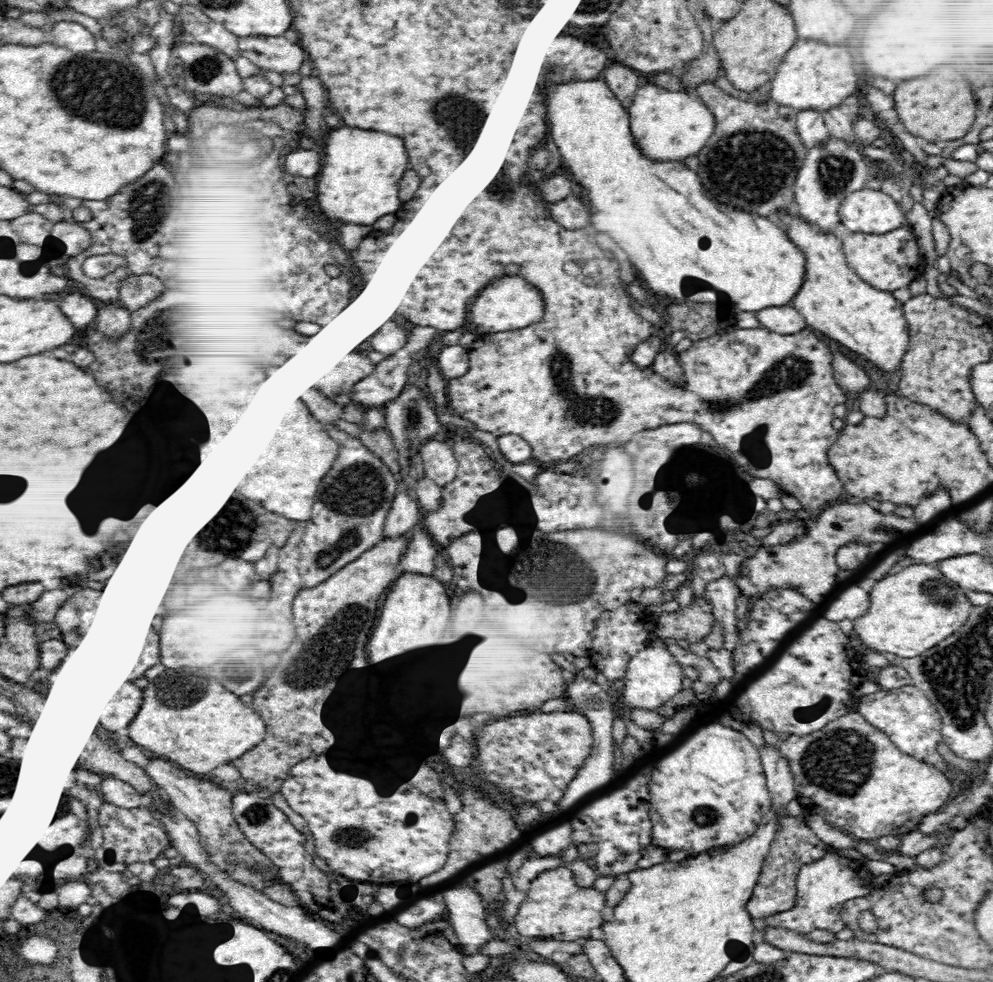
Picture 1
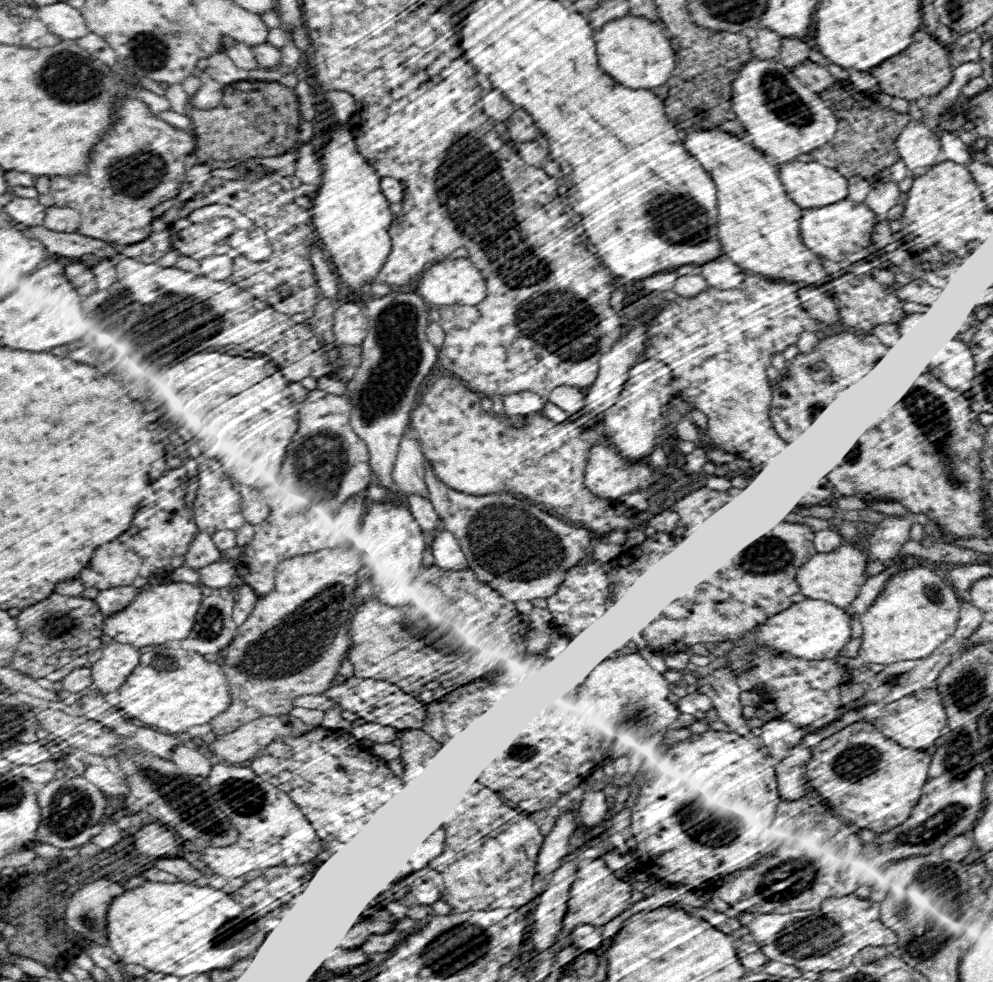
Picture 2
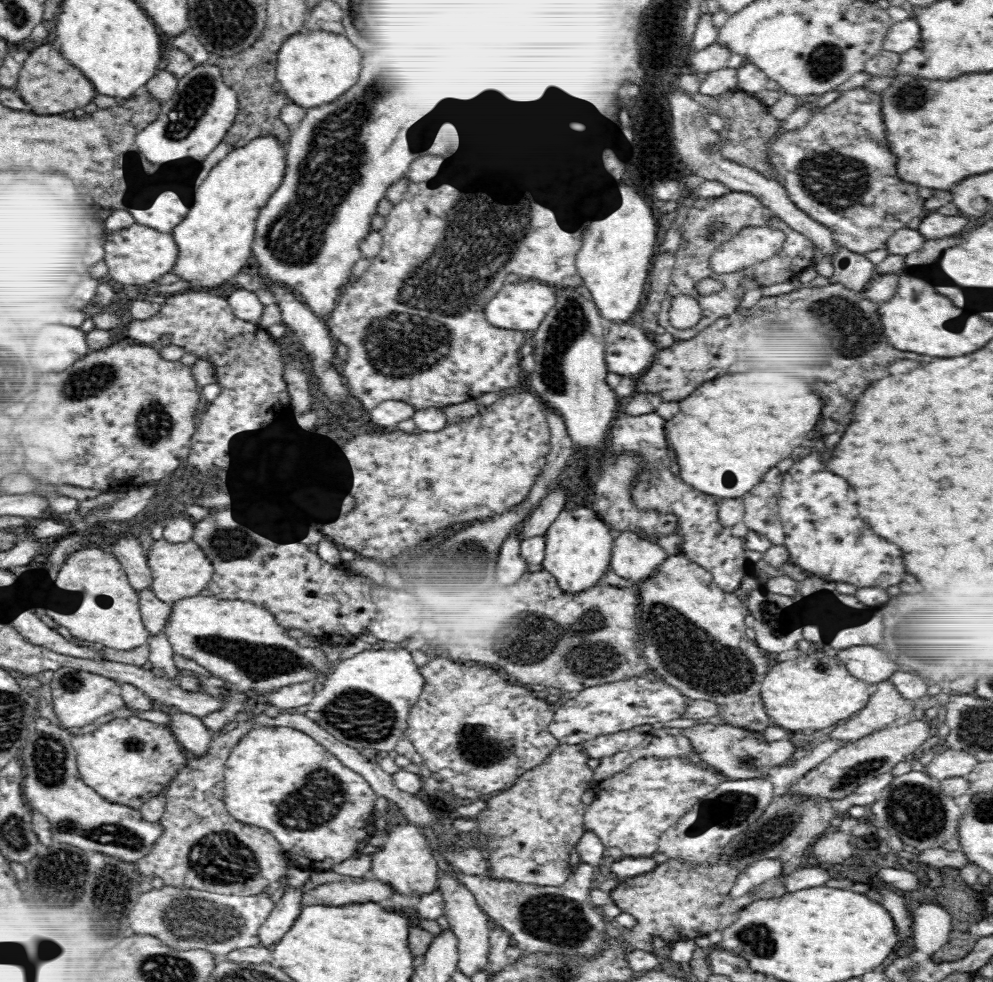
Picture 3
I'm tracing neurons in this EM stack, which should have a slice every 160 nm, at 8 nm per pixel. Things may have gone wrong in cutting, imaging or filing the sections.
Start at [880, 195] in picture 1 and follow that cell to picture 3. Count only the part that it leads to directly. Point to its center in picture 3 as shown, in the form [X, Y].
[161, 206]

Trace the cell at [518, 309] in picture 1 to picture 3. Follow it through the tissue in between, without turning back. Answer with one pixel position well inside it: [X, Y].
[522, 307]

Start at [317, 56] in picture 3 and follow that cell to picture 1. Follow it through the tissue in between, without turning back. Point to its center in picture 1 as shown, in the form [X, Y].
[665, 126]

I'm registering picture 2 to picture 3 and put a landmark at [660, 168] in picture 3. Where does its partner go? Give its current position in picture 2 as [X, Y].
[318, 156]

